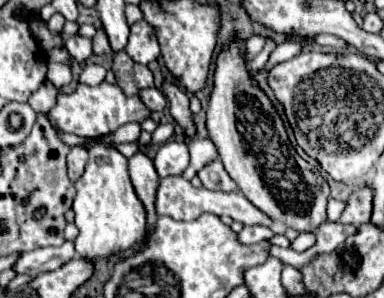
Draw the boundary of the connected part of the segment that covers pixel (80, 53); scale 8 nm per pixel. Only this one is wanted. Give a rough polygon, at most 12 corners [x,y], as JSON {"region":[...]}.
{"region":[[80,35],[66,39],[66,49],[80,63],[92,55],[92,41]]}

